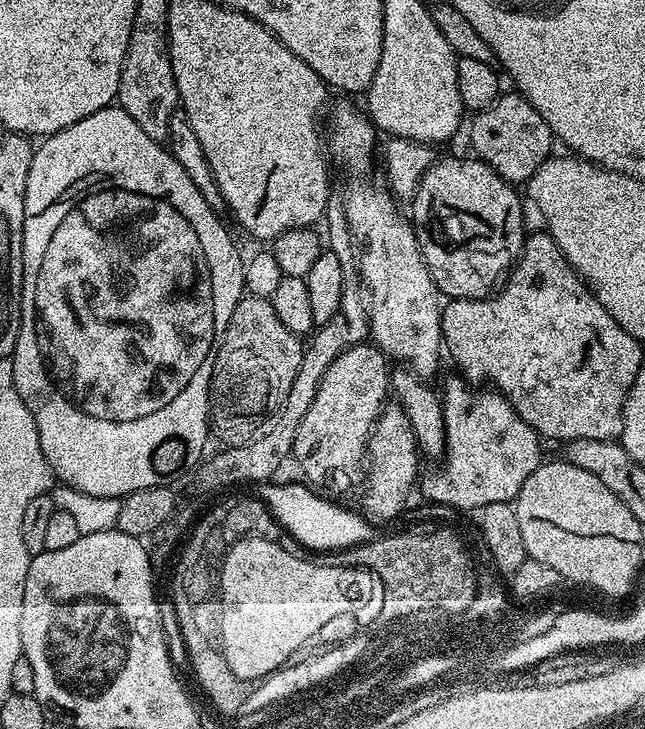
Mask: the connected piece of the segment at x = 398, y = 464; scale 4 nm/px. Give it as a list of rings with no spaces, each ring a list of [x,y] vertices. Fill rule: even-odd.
[[[388,406],[380,413],[380,417],[376,419],[376,426],[372,429],[372,437],[368,439],[368,455],[366,457],[366,484],[368,480],[368,489],[364,492],[364,508],[373,521],[392,520],[404,508],[404,503],[408,500],[408,495],[412,492],[412,487],[417,487],[420,472],[420,460],[422,461],[422,453],[416,447],[416,439],[414,438],[414,430],[410,426],[410,418],[406,418],[406,414],[399,406]]]

